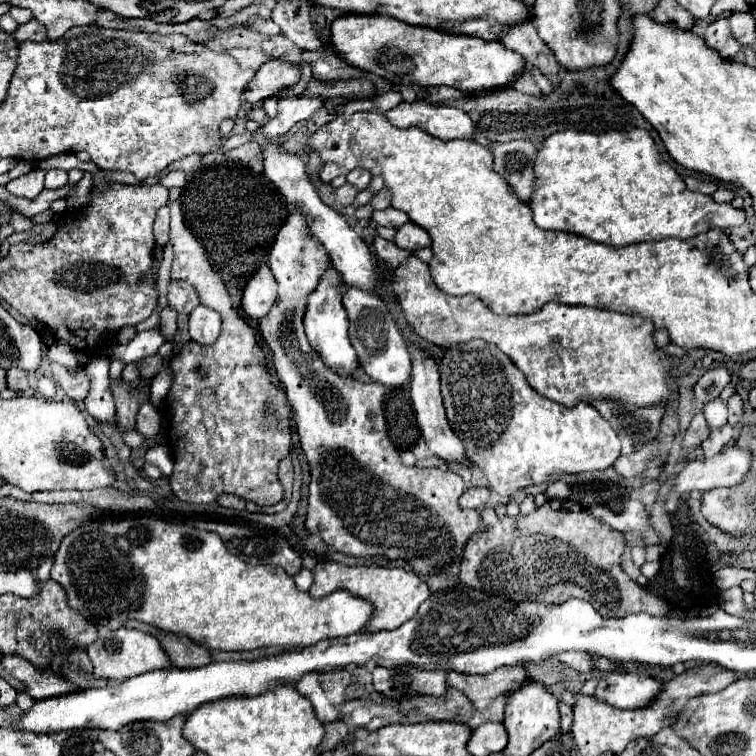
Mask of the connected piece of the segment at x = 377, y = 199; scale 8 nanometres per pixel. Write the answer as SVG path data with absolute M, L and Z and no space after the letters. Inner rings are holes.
M380 190L378 194L374 194L374 198L370 200L370 206L374 210L384 210L390 206L390 192L388 190Z

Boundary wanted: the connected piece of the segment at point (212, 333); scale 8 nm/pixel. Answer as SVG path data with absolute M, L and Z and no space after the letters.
M198 306L190 314L190 336L194 342L202 346L212 344L218 338L220 330L222 330L222 318L218 312L206 306Z

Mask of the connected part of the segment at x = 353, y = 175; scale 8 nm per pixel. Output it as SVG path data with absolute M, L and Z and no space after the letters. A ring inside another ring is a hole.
M356 168L356 170L352 170L346 178L348 178L348 182L354 184L358 190L364 190L364 188L368 188L368 184L370 184L370 180L372 180L372 174L370 174L368 170Z

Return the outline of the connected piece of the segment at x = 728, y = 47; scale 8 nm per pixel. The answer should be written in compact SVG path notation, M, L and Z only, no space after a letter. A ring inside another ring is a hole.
M718 18L718 20L710 22L708 28L706 28L704 40L706 40L706 46L710 46L712 50L716 50L716 52L718 52L722 58L726 58L726 60L734 58L734 56L738 54L738 50L742 48L742 46L734 40L734 36L732 36L732 32L730 32L730 24L728 24L726 18Z

